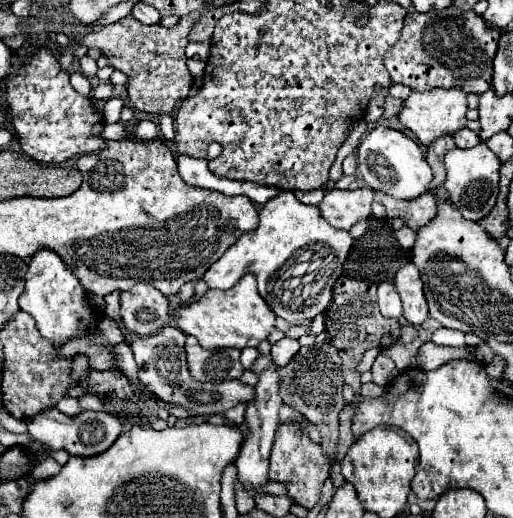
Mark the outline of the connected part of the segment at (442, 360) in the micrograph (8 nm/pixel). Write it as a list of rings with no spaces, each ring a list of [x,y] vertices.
[[[425,342],[417,354],[417,368],[423,372],[437,370],[439,366],[451,362],[451,360],[475,360],[475,354],[471,348],[445,348],[437,346],[433,342]]]

